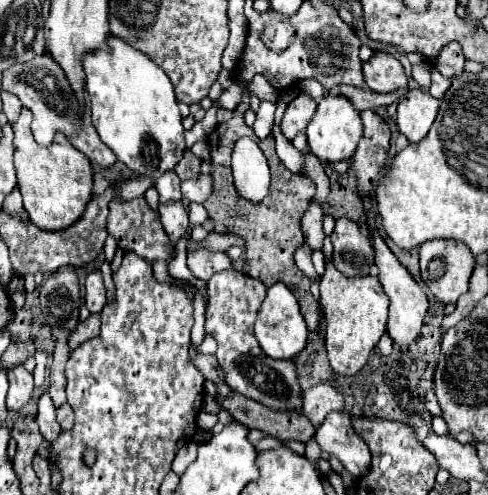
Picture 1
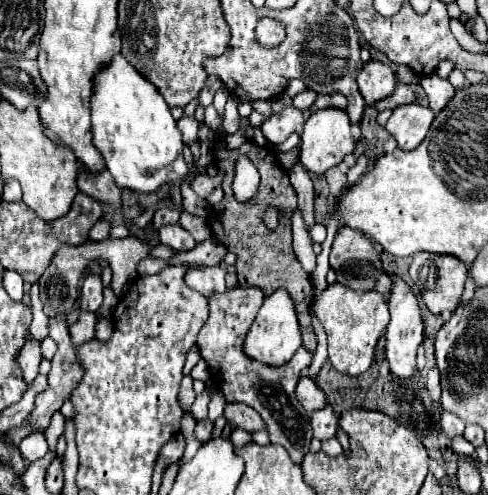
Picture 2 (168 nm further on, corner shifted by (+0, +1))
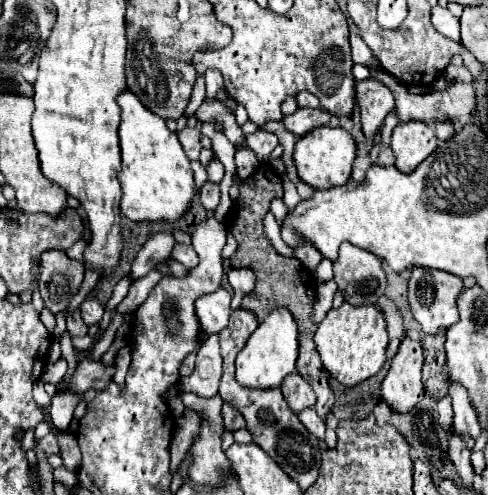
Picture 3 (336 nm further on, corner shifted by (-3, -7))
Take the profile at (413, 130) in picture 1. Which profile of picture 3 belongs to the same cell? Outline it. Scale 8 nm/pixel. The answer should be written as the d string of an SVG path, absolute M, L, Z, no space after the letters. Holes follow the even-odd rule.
M400 122L392 130L390 148L396 156L396 168L400 172L412 172L420 162L424 162L436 150L436 134L432 128L420 122Z

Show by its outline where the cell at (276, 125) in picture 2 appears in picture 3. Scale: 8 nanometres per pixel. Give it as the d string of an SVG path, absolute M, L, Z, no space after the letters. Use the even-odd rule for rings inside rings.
M258 130L258 132L246 136L246 144L248 144L248 148L256 154L258 162L268 162L270 152L278 146L278 138L276 138L276 134Z

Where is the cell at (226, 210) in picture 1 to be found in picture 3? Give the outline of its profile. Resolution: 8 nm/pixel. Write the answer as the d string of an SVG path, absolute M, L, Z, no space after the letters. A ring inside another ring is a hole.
M262 164L262 166L256 170L256 174L250 176L248 180L240 180L240 178L236 178L236 180L240 182L240 198L238 198L238 202L236 202L234 222L232 222L232 228L230 228L230 230L232 230L232 236L234 236L236 242L238 242L238 250L232 254L230 264L232 264L232 268L250 268L250 270L254 270L254 274L256 274L256 288L254 288L248 296L244 296L242 308L254 312L256 318L258 318L258 324L264 322L264 318L266 318L272 310L276 310L276 308L286 308L286 310L290 310L290 314L294 316L294 320L296 320L296 324L298 324L300 356L298 356L296 368L298 368L298 372L310 382L310 386L314 388L316 398L318 398L318 402L316 402L316 412L318 412L318 416L320 416L322 420L326 420L326 416L330 414L332 404L334 404L334 394L332 394L332 390L330 390L330 386L328 386L328 376L320 376L320 374L324 372L324 366L320 364L320 356L318 356L316 344L314 344L314 340L312 340L312 336L314 336L314 332L316 332L316 324L312 322L312 304L314 304L314 298L308 298L306 284L304 284L302 278L300 278L302 264L300 264L296 258L284 258L284 256L280 256L280 254L274 250L274 246L270 244L270 240L266 238L266 234L262 234L262 218L264 218L264 214L268 212L270 200L272 200L272 198L282 198L282 184L280 184L280 178L278 178L278 174L272 170L270 164Z

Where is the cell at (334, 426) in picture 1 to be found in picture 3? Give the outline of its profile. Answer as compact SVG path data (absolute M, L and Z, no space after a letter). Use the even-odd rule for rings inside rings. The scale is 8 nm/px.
M312 406L312 408L304 408L302 412L298 412L298 420L300 420L316 438L324 440L324 430L326 430L326 426L324 426L324 422L318 418L314 406Z

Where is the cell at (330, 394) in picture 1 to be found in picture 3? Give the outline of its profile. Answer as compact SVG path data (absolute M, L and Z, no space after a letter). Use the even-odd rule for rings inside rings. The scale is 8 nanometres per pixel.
M292 372L284 384L280 386L282 394L284 394L284 400L288 402L288 406L294 410L294 412L300 412L302 408L308 408L308 406L314 406L316 402L316 396L312 392L312 386L298 374L298 372Z

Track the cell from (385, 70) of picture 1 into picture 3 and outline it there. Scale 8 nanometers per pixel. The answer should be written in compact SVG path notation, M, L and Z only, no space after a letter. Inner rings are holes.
M368 78L356 84L356 102L360 108L362 132L366 138L374 138L382 128L386 114L394 108L394 94L382 82Z

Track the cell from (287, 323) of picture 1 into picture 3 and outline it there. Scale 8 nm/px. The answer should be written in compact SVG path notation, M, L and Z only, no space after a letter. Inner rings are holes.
M278 308L268 316L248 338L246 346L236 358L236 380L244 388L278 388L282 380L296 370L298 360L298 332L292 314L284 308Z

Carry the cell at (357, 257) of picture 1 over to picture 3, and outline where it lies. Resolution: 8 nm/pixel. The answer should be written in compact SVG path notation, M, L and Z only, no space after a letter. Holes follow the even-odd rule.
M352 244L340 246L340 256L334 262L334 280L338 284L338 290L342 292L344 300L352 306L364 306L364 304L376 304L378 298L386 290L386 274L382 270L380 260L372 256L370 252L364 252L362 248L356 248Z

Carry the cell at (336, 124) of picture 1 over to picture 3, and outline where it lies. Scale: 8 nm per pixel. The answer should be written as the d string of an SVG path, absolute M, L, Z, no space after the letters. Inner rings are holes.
M316 128L308 136L302 136L294 148L294 166L302 182L316 190L328 190L334 186L344 186L350 180L352 162L356 158L356 144L352 136L342 128Z

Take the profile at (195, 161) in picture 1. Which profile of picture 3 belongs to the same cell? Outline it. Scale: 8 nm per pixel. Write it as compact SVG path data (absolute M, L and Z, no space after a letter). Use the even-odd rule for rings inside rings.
M186 126L186 128L182 128L176 136L178 136L178 140L180 140L180 144L182 144L184 152L186 152L186 156L188 156L190 160L198 160L200 150L202 150L202 144L200 144L200 130Z

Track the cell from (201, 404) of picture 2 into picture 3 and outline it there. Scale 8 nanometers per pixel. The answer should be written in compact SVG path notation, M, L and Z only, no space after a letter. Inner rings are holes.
M218 334L210 336L196 354L196 368L190 376L180 378L178 386L186 386L188 392L198 396L218 394L218 380L222 376L222 354Z

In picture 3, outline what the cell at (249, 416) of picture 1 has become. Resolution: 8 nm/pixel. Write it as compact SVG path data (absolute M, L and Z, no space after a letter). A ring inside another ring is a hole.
M224 402L224 406L222 406L222 418L224 418L224 428L232 430L232 432L246 426L244 424L244 416L232 404L228 404L228 402Z

